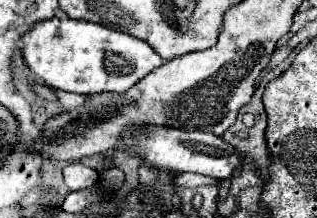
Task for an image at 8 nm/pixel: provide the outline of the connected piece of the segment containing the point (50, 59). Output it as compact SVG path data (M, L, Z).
M53 17L41 21L23 37L23 43L23 57L27 67L39 79L43 79L45 85L85 95L101 91L127 91L153 69L165 63L147 41L79 19Z

